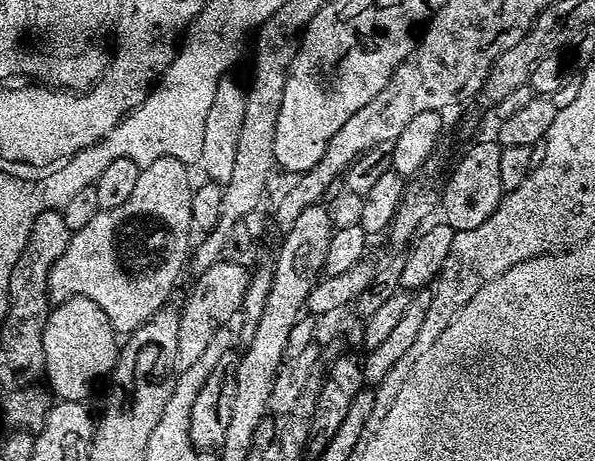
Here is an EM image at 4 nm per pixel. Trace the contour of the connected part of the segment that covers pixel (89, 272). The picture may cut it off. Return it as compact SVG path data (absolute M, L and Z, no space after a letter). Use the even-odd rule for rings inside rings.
M158 157L148 167L143 168L138 177L138 185L134 185L134 193L122 205L109 211L98 212L82 229L72 233L70 245L66 245L66 253L54 261L48 278L48 298L53 304L61 303L71 295L90 297L106 317L110 317L110 325L116 330L117 336L127 337L134 329L138 329L154 313L165 310L168 298L176 287L184 267L190 263L190 248L193 246L194 228L190 201L194 183L188 180L189 164L178 161L174 157ZM128 227L128 263L120 260L124 251L124 231Z

